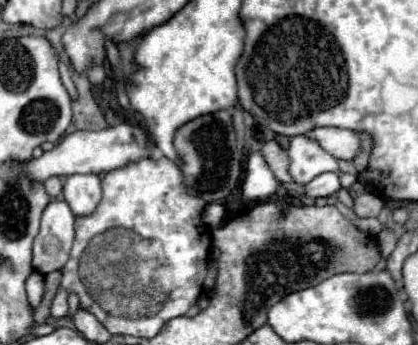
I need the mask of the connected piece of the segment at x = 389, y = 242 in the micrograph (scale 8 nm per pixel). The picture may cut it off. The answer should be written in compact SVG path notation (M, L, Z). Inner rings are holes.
M383 228L383 230L381 230L381 234L377 236L377 240L379 240L381 256L383 256L383 258L387 258L387 256L393 252L393 248L395 248L395 242L397 242L395 234L393 234L389 228Z

